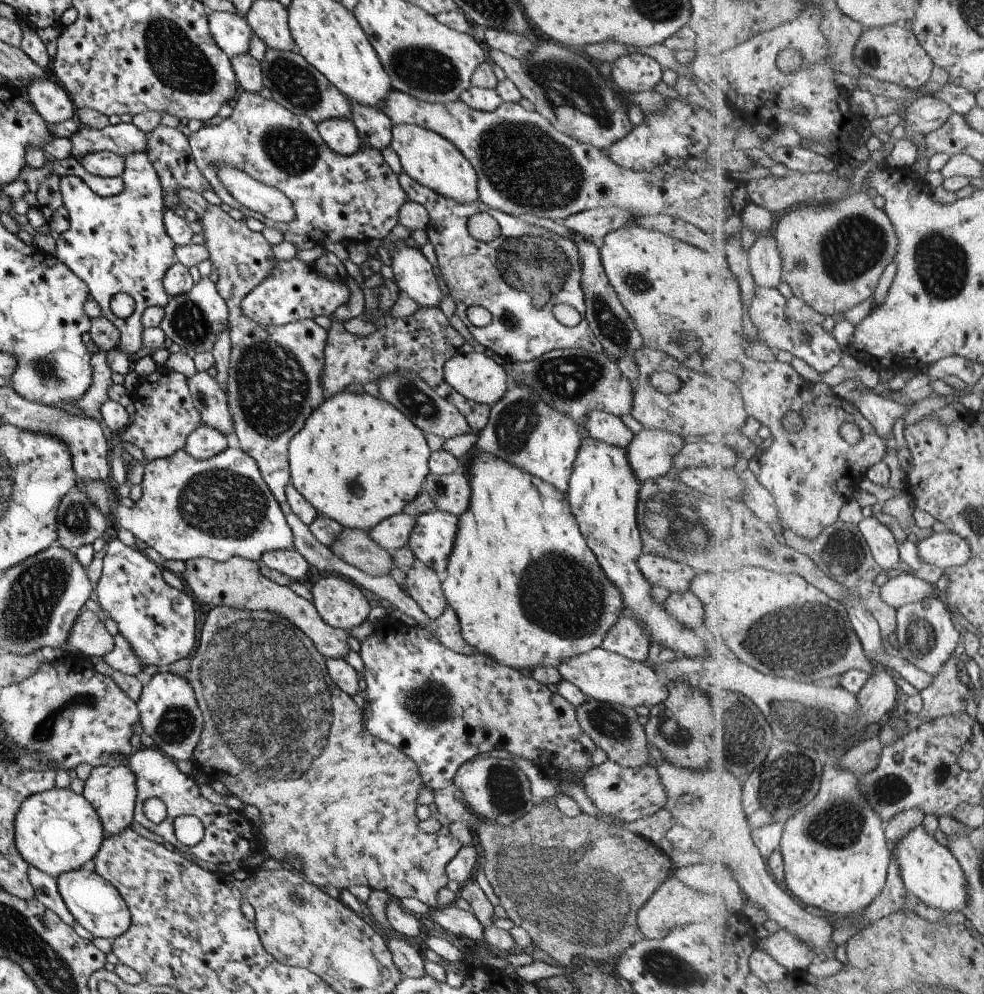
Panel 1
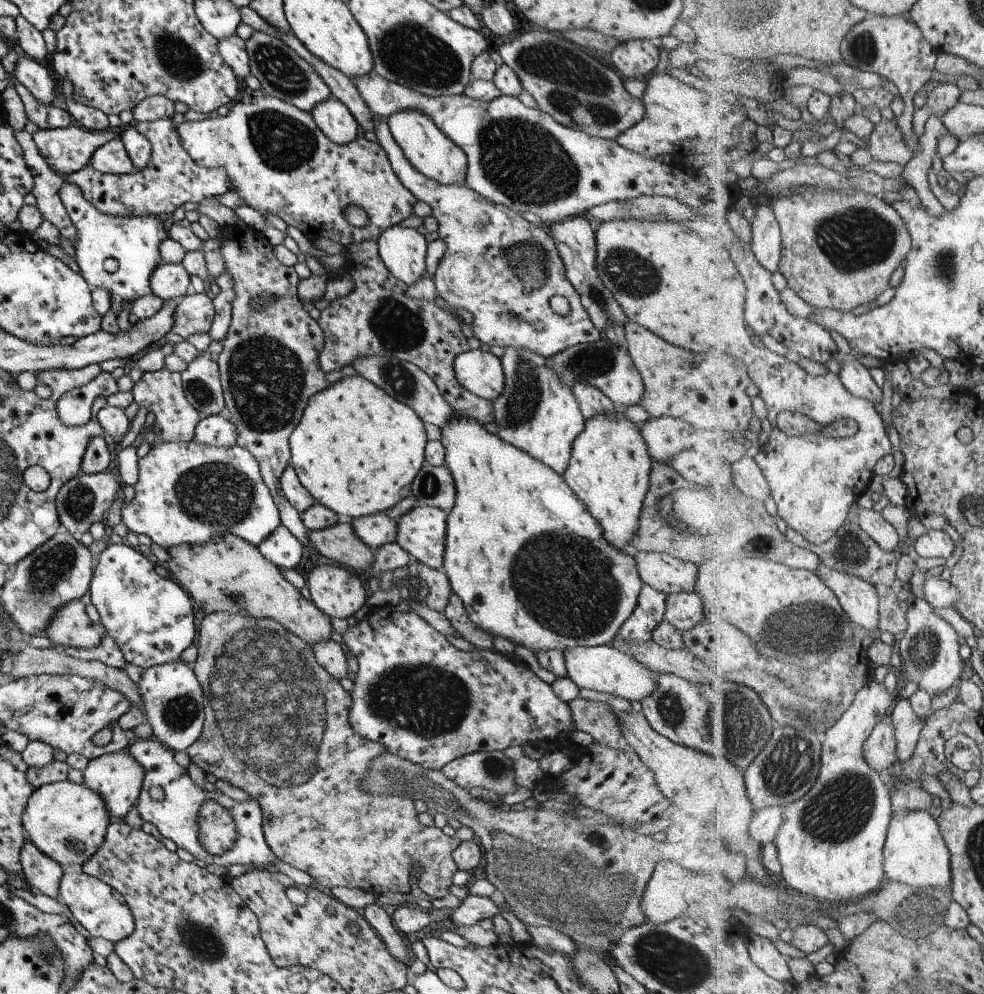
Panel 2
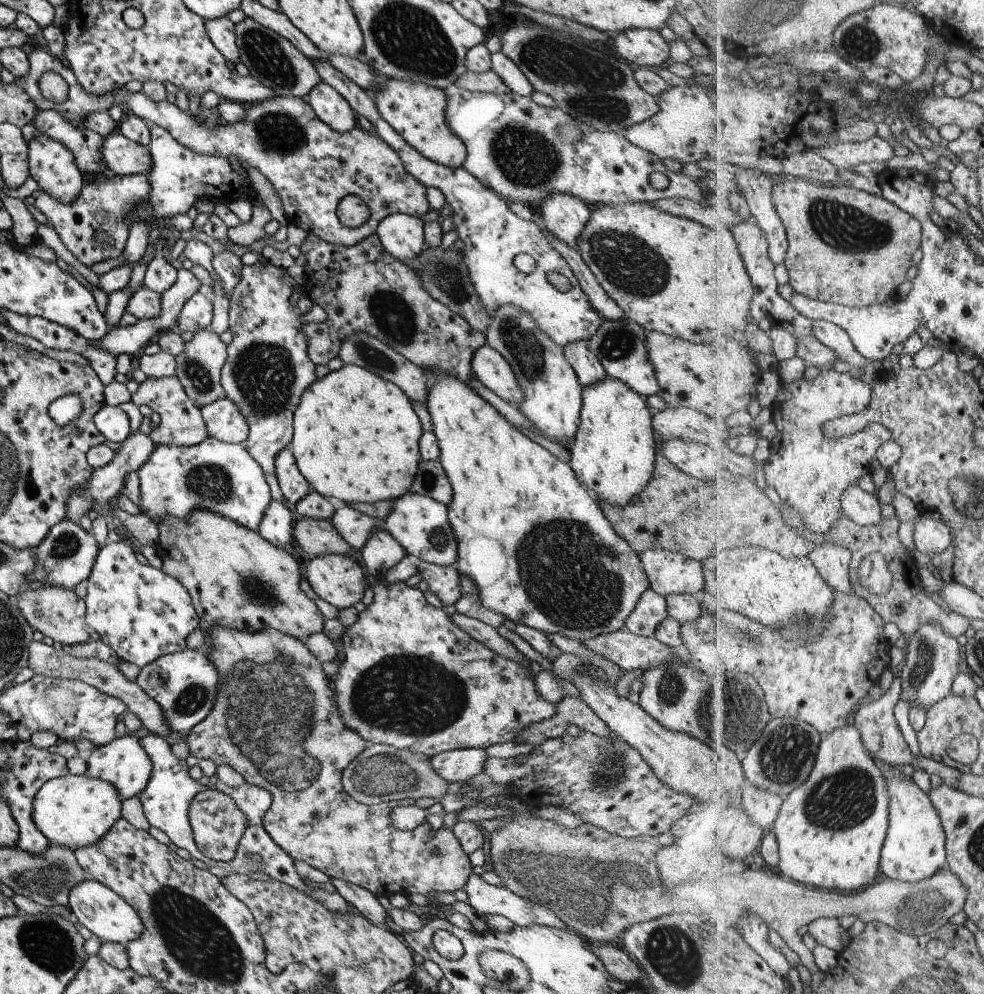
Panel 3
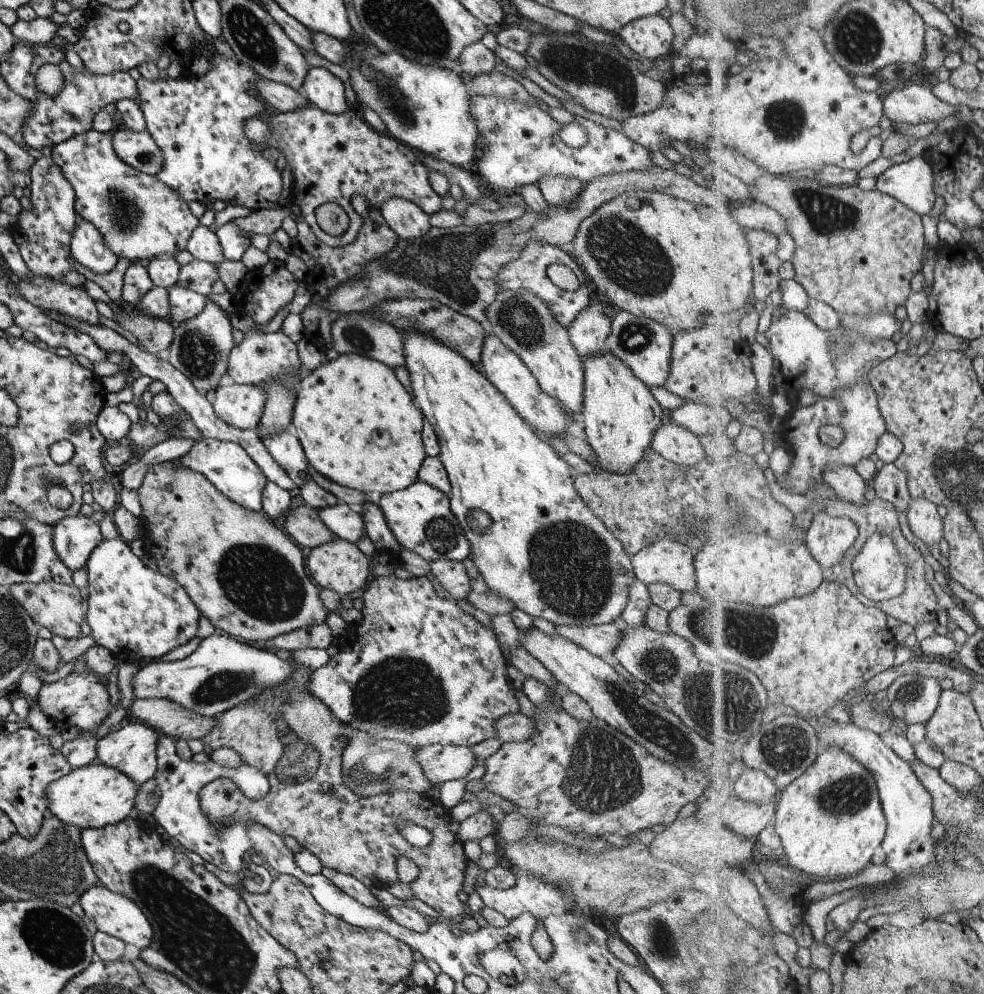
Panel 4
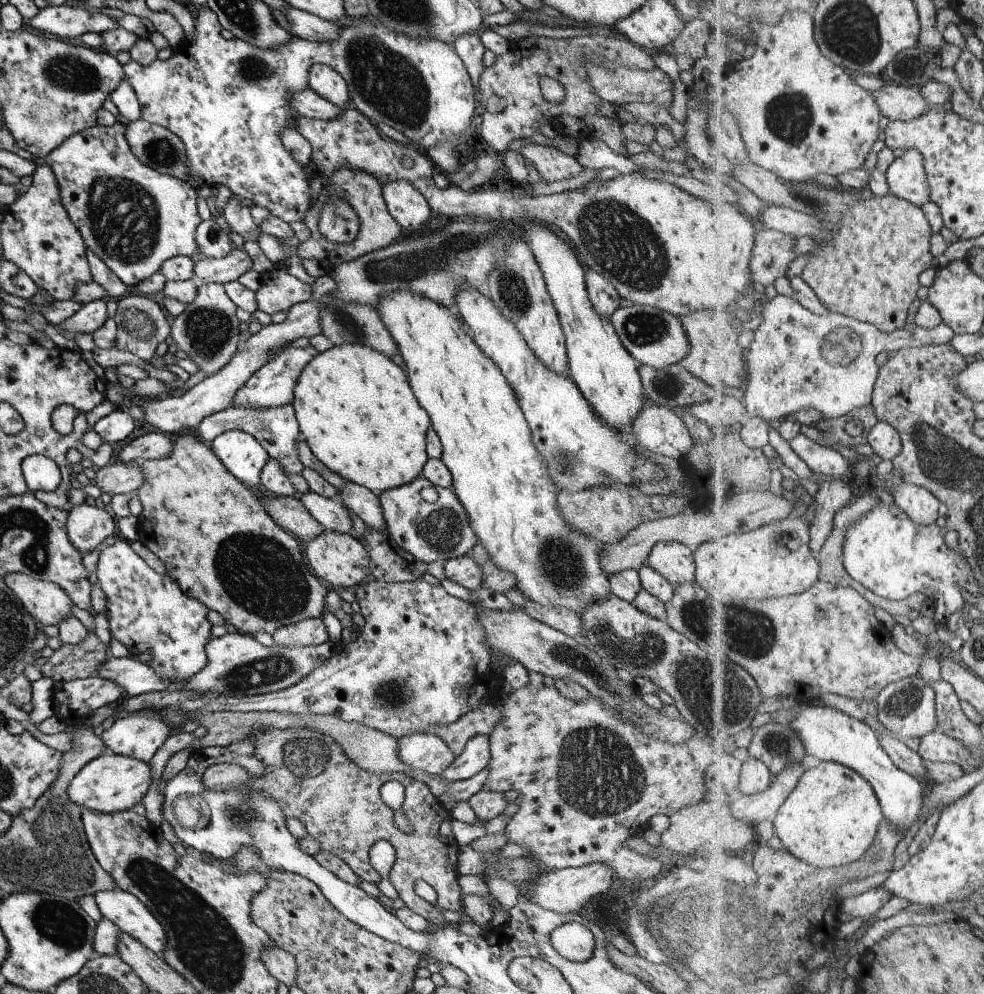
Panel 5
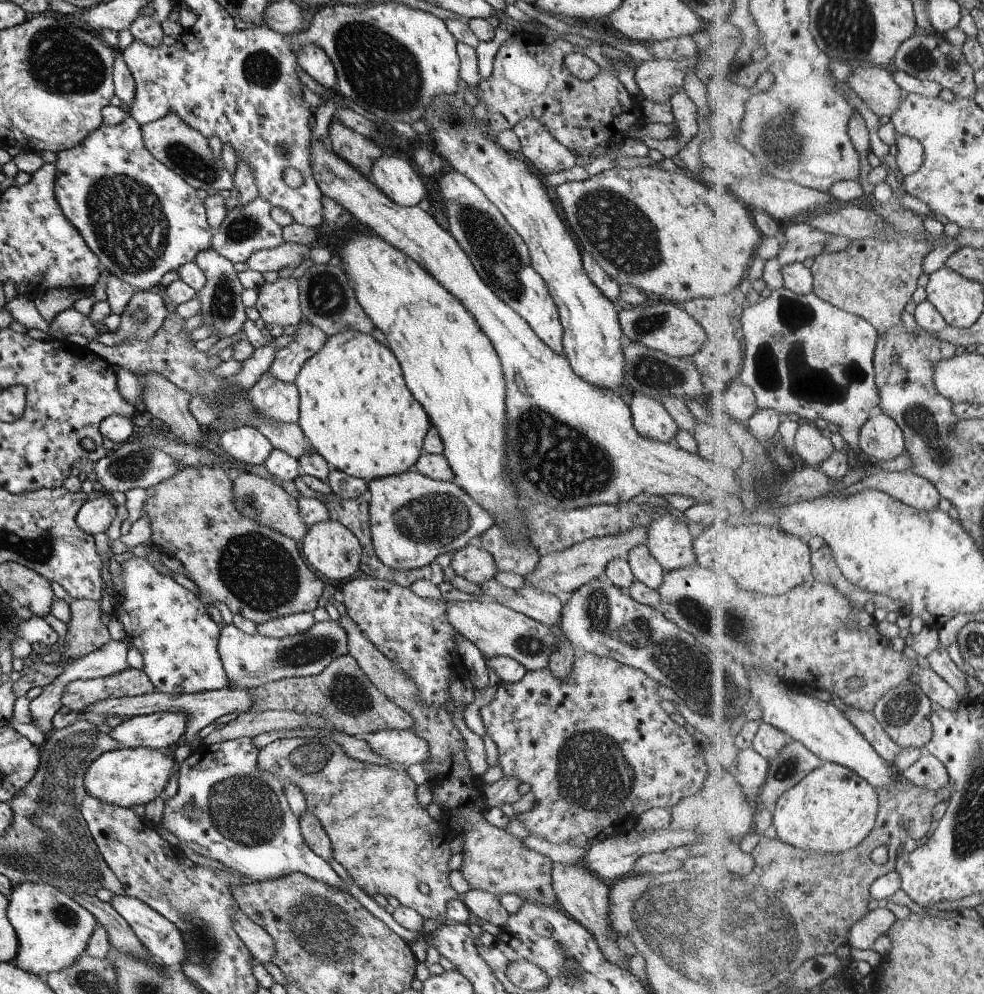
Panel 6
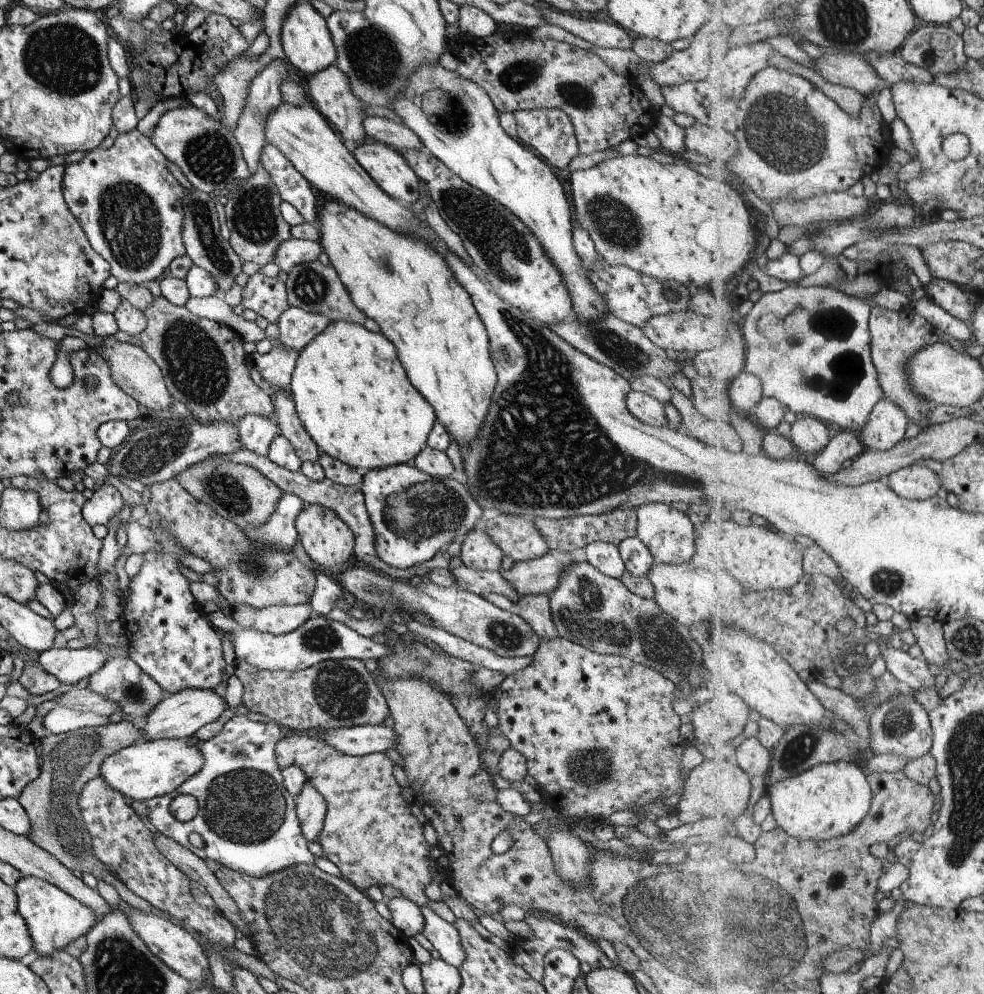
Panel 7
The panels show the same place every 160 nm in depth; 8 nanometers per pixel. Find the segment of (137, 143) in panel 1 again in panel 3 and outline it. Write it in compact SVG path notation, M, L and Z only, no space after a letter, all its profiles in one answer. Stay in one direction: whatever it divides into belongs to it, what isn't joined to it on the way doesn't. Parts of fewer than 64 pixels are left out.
M41 134L28 142L28 176L37 184L38 190L46 192L57 202L67 205L77 200L83 180L80 170L75 166L73 155L60 142Z

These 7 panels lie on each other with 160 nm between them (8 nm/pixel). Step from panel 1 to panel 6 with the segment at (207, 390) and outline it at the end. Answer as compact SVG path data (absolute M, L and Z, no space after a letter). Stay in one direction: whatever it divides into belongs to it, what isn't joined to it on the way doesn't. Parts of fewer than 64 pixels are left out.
M211 247L197 252L195 256L197 267L205 278L205 284L201 290L197 290L196 298L199 300L199 315L202 320L198 326L211 327L211 335L231 337L241 331L242 324L246 320L243 304L239 294L244 290L239 282L238 276L233 270L232 263L219 256Z

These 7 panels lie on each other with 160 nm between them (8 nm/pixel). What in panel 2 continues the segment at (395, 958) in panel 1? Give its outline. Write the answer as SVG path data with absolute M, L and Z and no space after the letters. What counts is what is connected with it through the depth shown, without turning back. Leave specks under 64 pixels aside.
M373 902L361 909L363 918L368 925L376 932L377 936L384 942L385 948L391 956L394 956L402 963L407 963L406 947L401 940L400 934L391 924L391 918L387 916L383 908Z

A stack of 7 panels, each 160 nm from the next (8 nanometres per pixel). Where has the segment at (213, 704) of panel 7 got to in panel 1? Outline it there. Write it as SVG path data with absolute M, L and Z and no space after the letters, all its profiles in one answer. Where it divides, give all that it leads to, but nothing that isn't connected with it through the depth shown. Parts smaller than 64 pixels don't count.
M124 761L119 764L110 763L91 767L82 786L82 795L97 813L103 827L104 838L119 834L133 821L132 814L136 799L135 775Z

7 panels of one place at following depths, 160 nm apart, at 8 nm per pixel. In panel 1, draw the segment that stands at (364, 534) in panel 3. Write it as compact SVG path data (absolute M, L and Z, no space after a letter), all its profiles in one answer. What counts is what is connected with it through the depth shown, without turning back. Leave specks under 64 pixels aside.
M401 512L384 518L372 529L369 529L367 534L379 548L391 553L395 549L406 545L413 523L414 517Z

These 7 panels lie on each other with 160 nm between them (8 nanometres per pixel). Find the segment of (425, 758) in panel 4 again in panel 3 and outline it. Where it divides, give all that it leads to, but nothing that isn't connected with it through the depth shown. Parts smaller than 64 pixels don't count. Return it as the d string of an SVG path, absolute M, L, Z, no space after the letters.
M453 749L428 759L439 778L464 786L469 778L481 778L482 764L486 758L484 749Z

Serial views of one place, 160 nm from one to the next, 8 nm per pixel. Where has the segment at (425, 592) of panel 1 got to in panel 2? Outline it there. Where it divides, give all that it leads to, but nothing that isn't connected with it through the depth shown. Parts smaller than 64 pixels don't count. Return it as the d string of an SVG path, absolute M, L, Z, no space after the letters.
M411 556L406 566L408 577L415 578L420 584L427 584L429 592L424 601L425 606L439 612L443 611L447 606L449 593L452 591L444 571L422 565Z

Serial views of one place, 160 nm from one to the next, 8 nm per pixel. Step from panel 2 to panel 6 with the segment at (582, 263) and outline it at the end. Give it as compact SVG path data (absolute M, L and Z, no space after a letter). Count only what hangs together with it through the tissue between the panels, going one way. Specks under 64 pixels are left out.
M521 118L512 128L520 144L520 157L542 177L561 170L569 170L576 158L547 132L547 128L535 118Z

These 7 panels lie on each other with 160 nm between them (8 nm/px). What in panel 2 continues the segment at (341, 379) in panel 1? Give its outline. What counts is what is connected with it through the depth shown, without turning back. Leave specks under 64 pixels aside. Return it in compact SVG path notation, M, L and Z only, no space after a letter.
M376 241L351 243L344 249L347 267L342 274L349 274L353 287L350 292L337 297L320 310L316 318L323 333L323 344L318 354L318 365L322 372L340 370L357 357L397 357L413 363L427 374L455 415L474 418L482 425L493 422L492 402L463 389L454 377L453 359L469 350L467 338L457 321L458 314L450 309L439 308L433 301L407 297L406 284L398 281L379 258Z

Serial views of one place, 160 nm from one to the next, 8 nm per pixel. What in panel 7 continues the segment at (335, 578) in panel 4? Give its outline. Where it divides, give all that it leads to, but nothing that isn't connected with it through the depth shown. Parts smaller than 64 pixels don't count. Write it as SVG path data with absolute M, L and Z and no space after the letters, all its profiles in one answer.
M307 504L295 518L296 539L314 567L321 566L329 574L343 567L352 555L354 539L349 528L327 508Z

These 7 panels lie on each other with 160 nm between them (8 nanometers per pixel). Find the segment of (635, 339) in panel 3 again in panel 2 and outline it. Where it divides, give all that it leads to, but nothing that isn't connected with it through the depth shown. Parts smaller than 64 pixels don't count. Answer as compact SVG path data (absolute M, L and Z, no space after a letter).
M603 333L595 342L569 346L546 359L546 365L558 374L562 385L567 385L568 389L575 381L597 387L616 407L621 408L630 407L641 400L644 384L627 348L614 345Z

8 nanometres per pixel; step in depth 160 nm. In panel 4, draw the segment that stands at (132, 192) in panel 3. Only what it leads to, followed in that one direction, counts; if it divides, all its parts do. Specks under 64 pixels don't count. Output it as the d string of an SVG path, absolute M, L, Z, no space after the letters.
M77 218L70 236L70 256L95 274L109 272L117 257L105 246L92 224Z

